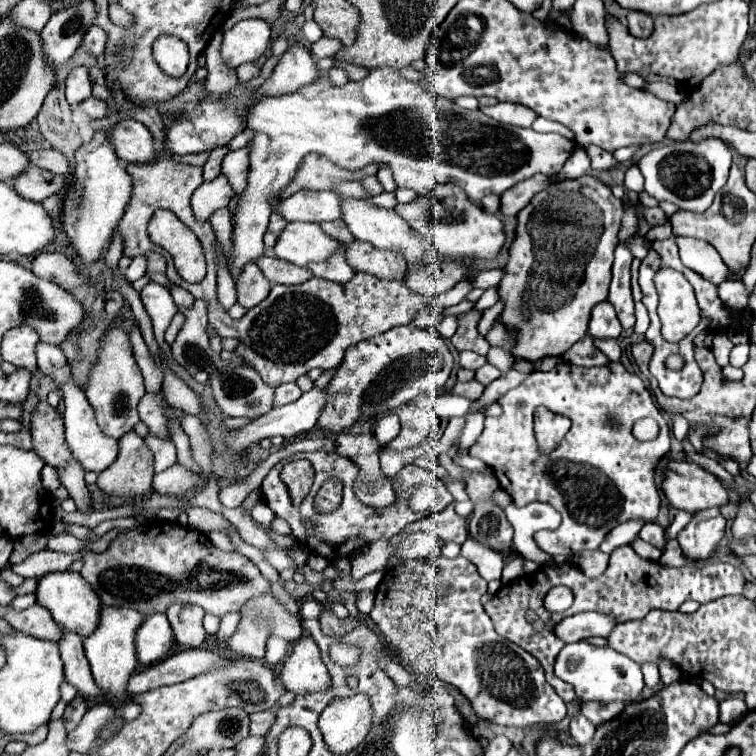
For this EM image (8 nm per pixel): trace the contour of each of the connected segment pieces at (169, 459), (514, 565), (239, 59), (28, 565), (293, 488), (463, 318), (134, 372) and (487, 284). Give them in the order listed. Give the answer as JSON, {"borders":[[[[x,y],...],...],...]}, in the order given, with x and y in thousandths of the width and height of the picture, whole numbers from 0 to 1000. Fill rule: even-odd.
{"borders":[[[[194,577],[192,587],[205,601],[205,624],[216,624],[216,622],[221,622],[224,616],[229,616],[234,611],[234,601],[231,601],[231,587],[229,585],[210,582],[205,577]]],[[[681,738],[679,743],[673,743],[673,746],[665,751],[663,770],[665,774],[673,772],[679,770],[679,767],[692,762],[692,759],[692,738]]],[[[319,26],[308,37],[295,42],[295,56],[292,56],[290,69],[292,69],[292,77],[295,77],[298,87],[313,90],[324,82],[343,79],[351,71],[356,56],[358,56],[358,34],[351,26]]],[[[54,728],[54,730],[46,730],[41,733],[36,741],[25,743],[25,746],[17,746],[15,751],[28,759],[30,765],[54,765],[60,762],[62,757],[78,757],[78,754],[89,754],[91,746],[97,741],[107,741],[110,733],[107,729],[99,730],[99,733],[81,733],[81,730],[67,730],[67,728]]],[[[388,608],[374,616],[374,638],[382,646],[388,664],[398,664],[414,640],[415,620],[409,608]]],[[[623,410],[623,413],[607,418],[607,434],[604,434],[602,444],[597,447],[597,452],[604,463],[626,463],[634,468],[644,468],[647,452],[631,439],[634,421],[636,421],[634,410]]],[[[149,434],[149,437],[144,437],[144,442],[139,444],[139,450],[134,455],[131,479],[123,484],[123,489],[118,495],[118,505],[112,511],[112,524],[126,542],[131,566],[152,582],[157,582],[157,577],[165,577],[168,571],[173,571],[176,563],[181,558],[187,558],[187,553],[181,548],[181,534],[189,526],[189,521],[192,521],[192,508],[189,508],[187,489],[176,474],[171,444],[160,434]]],[[[655,354],[655,357],[642,357],[636,362],[628,362],[628,381],[652,381],[657,378],[668,365],[668,357],[665,354]]]]}

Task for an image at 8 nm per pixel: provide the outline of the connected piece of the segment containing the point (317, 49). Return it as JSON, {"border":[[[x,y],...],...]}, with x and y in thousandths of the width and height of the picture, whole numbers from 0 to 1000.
{"border":[[[425,50],[425,53],[419,53],[417,58],[411,58],[411,71],[417,74],[417,77],[443,77],[443,71],[448,69],[454,63],[454,58],[448,56],[448,53],[440,53],[440,50]]]}

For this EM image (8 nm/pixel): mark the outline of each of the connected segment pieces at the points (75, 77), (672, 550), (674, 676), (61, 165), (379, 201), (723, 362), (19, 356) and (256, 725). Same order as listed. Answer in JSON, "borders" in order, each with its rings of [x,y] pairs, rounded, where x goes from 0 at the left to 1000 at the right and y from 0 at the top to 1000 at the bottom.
{"borders":[[[[102,87],[91,95],[86,106],[86,127],[94,140],[102,140],[107,132],[120,127],[120,108],[118,108],[112,87]]],[[[896,714],[884,716],[880,729],[872,739],[872,745],[885,750],[901,750],[913,746],[915,742],[905,737]]],[[[874,876],[874,878],[872,878],[872,889],[874,889],[874,899],[877,899],[880,907],[888,905],[890,899],[898,899],[898,897],[901,897],[901,889],[898,889],[896,881],[888,878],[888,876]]],[[[52,198],[52,201],[38,201],[38,212],[44,220],[60,222],[70,230],[89,230],[91,222],[91,212],[75,201],[75,198]]],[[[507,254],[507,257],[501,257],[501,259],[491,259],[488,262],[491,265],[491,270],[493,272],[501,272],[501,275],[520,275],[522,270],[525,270],[525,265],[522,265],[522,257],[520,254]]],[[[946,442],[943,444],[943,455],[940,455],[940,466],[948,476],[948,481],[956,487],[964,481],[964,466],[970,460],[970,452],[964,450],[962,442]]],[[[22,431],[7,439],[1,468],[7,479],[15,479],[17,484],[30,484],[38,489],[49,487],[46,476],[46,455],[52,452],[52,442],[41,431]]],[[[364,939],[332,944],[332,971],[337,974],[351,974],[361,958],[364,958]]]]}

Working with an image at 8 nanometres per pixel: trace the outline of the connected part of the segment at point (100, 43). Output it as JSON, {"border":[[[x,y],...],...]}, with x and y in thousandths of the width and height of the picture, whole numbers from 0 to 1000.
{"border":[[[120,34],[115,45],[110,48],[110,61],[115,69],[123,69],[123,74],[134,74],[142,56],[142,45],[131,34]]]}

